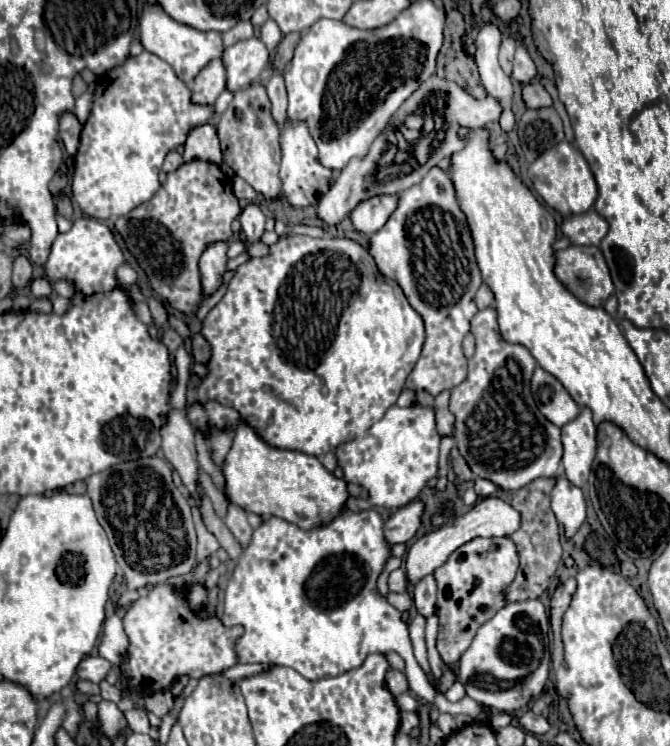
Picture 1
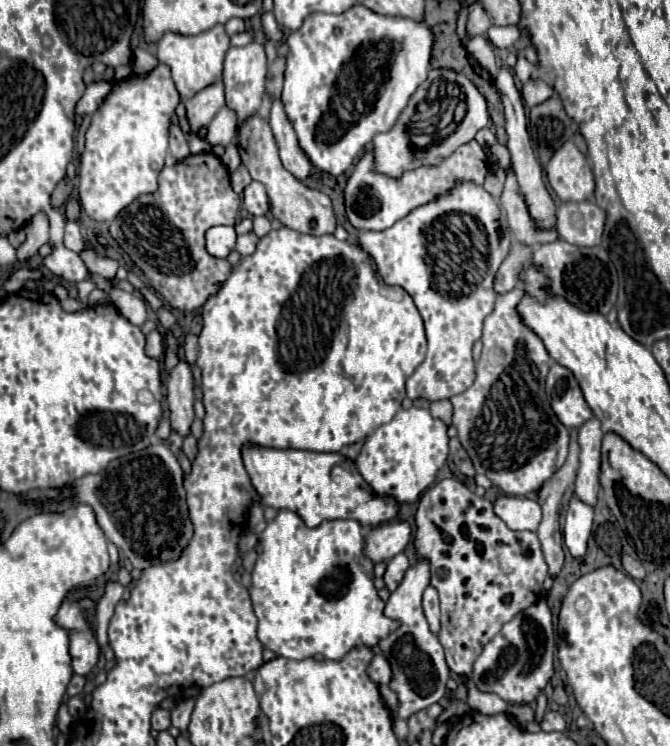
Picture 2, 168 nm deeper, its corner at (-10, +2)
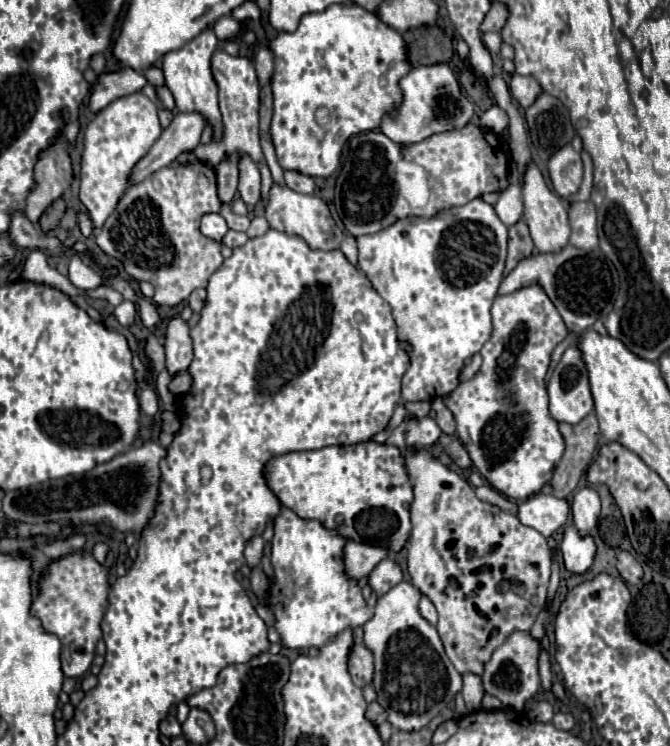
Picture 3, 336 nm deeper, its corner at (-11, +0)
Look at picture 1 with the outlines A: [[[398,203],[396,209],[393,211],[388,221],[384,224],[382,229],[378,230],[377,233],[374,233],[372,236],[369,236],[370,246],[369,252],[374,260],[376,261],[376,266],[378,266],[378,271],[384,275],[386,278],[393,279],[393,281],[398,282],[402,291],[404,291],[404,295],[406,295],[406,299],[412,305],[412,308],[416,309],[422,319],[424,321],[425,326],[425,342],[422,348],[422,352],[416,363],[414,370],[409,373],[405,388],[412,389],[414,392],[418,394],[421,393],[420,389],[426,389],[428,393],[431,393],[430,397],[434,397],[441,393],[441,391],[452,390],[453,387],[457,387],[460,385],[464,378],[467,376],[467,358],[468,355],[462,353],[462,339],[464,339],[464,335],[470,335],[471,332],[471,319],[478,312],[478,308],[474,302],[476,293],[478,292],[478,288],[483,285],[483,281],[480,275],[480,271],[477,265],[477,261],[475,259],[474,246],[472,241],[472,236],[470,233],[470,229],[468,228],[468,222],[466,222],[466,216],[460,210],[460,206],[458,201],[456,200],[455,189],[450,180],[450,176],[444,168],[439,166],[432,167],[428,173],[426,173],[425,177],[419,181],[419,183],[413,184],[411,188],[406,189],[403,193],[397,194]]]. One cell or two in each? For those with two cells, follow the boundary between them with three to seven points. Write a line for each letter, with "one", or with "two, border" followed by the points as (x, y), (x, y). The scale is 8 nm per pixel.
A: one

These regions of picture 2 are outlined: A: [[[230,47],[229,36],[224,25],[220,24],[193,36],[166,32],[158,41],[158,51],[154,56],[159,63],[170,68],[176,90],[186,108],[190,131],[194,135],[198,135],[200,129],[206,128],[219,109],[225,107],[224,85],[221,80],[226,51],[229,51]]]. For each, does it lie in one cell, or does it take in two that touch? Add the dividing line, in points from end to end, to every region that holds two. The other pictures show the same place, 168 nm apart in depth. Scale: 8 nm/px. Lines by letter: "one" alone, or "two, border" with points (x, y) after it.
A: two, border (220, 80), (208, 84), (183, 102)

